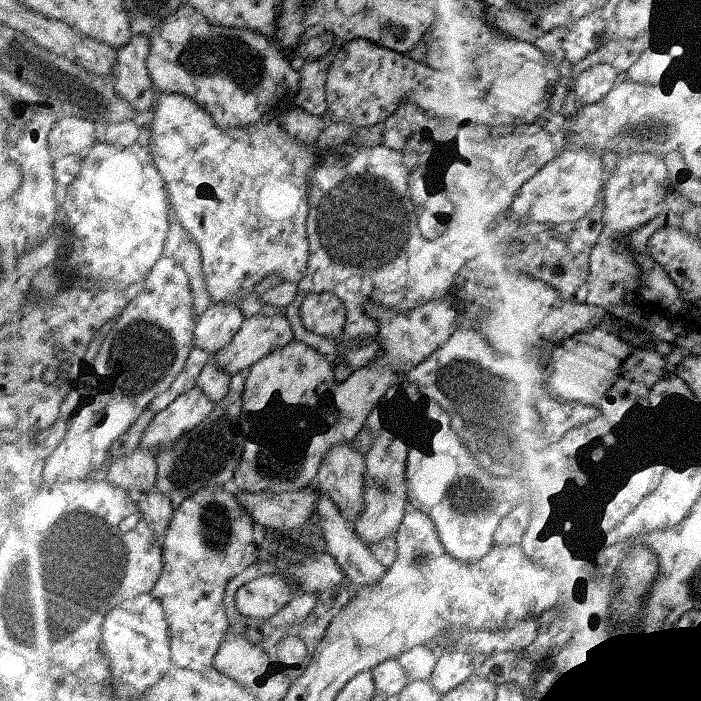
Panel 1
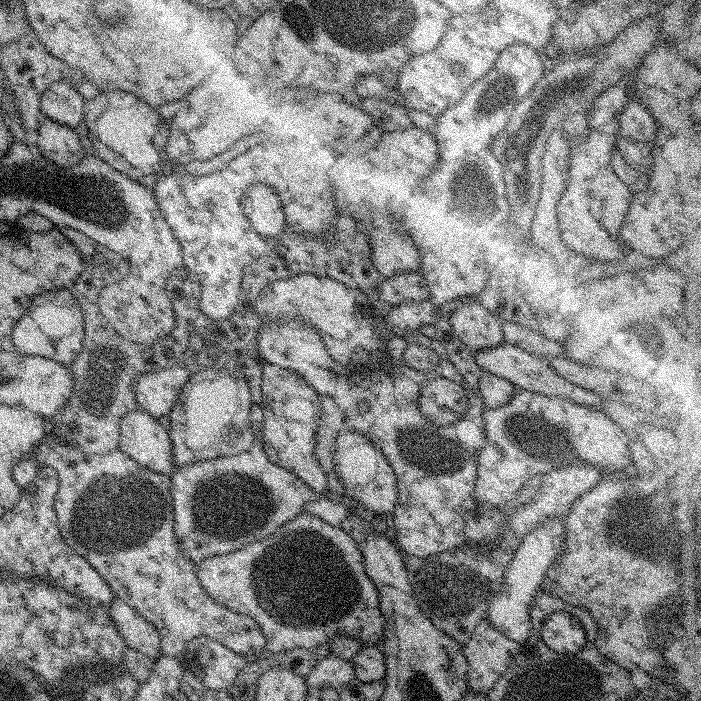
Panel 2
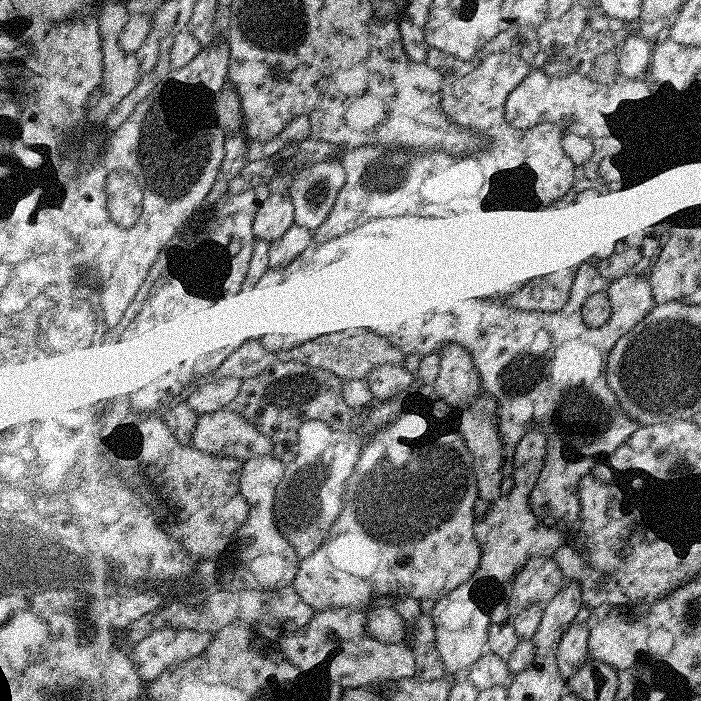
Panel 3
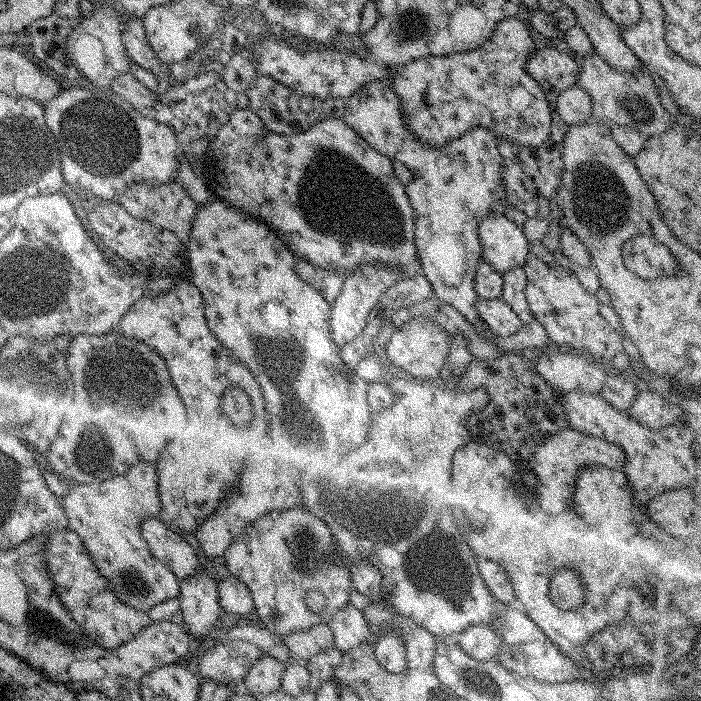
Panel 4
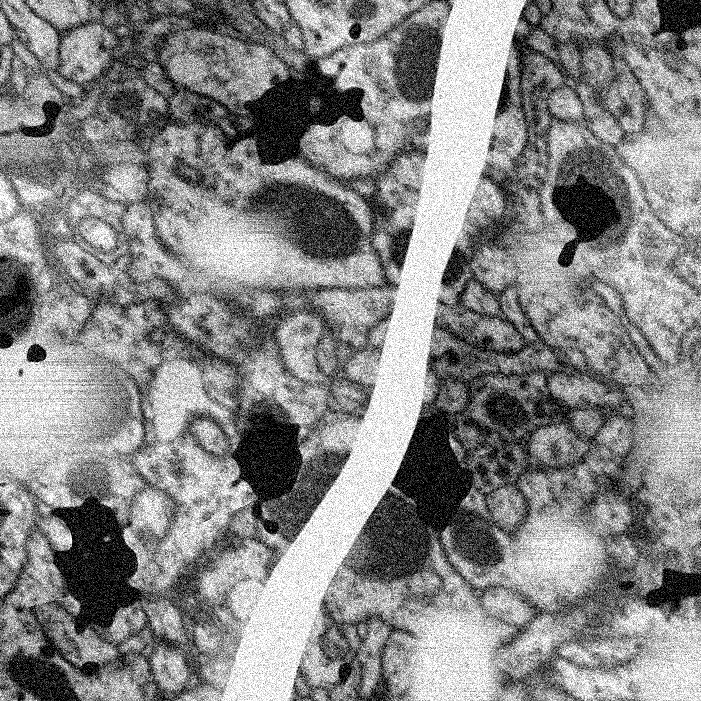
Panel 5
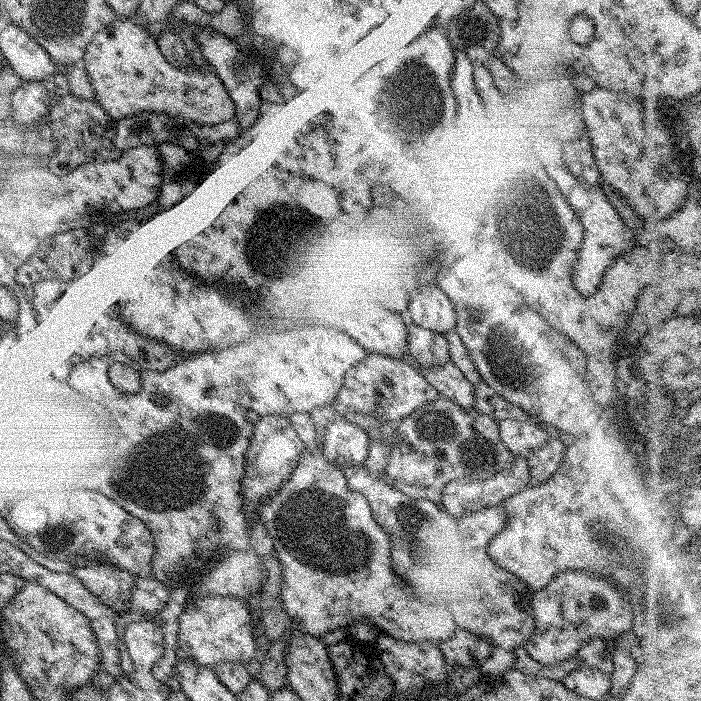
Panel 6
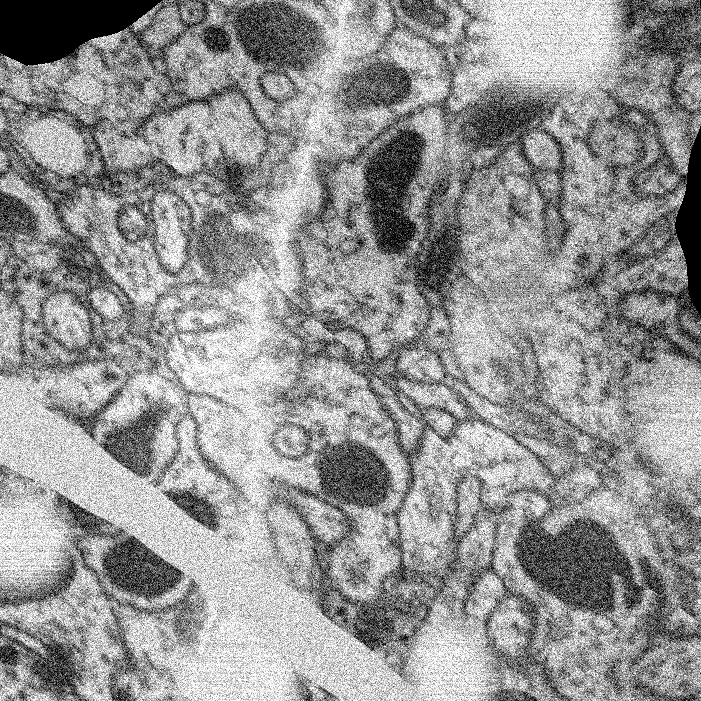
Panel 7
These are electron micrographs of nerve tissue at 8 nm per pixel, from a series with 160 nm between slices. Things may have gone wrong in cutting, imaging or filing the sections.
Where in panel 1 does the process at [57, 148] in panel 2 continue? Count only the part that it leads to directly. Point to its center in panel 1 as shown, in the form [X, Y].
[594, 83]

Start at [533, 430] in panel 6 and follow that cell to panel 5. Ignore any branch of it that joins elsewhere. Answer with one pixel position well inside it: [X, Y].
[573, 391]

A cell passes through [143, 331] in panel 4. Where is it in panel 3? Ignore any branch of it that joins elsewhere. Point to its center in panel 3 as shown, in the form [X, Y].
[548, 371]

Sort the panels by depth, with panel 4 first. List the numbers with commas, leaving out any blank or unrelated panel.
4, 5, 3, 6, 1, 7, 2

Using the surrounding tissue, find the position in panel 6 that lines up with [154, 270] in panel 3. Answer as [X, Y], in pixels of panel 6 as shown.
[561, 345]

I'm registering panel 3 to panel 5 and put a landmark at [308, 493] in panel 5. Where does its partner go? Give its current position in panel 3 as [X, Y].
[420, 471]

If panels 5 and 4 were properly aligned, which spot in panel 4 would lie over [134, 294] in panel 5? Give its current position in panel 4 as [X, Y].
[185, 278]

